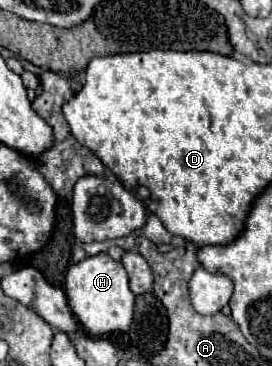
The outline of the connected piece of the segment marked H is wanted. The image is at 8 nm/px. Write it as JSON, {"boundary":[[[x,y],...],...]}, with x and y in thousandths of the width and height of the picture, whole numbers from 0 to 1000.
{"boundary":[[[393,691],[313,702],[305,713],[261,724],[239,757],[239,806],[276,872],[327,915],[467,904],[482,888],[496,806],[474,790],[467,740]]]}

